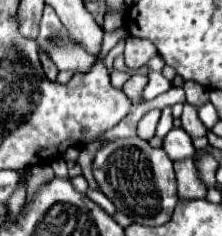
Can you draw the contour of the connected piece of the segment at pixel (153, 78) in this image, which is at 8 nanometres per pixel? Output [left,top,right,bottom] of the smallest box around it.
[142,54,170,98]

